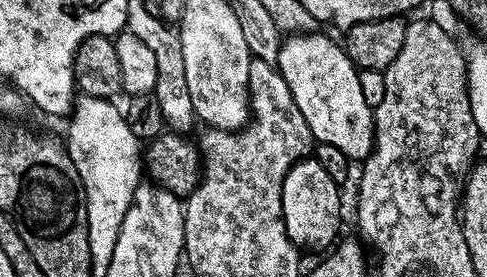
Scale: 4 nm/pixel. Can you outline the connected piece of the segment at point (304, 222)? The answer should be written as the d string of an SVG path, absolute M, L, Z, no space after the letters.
M316 157L294 162L284 177L283 215L287 235L298 248L330 248L336 242L341 221L341 187L323 170Z

